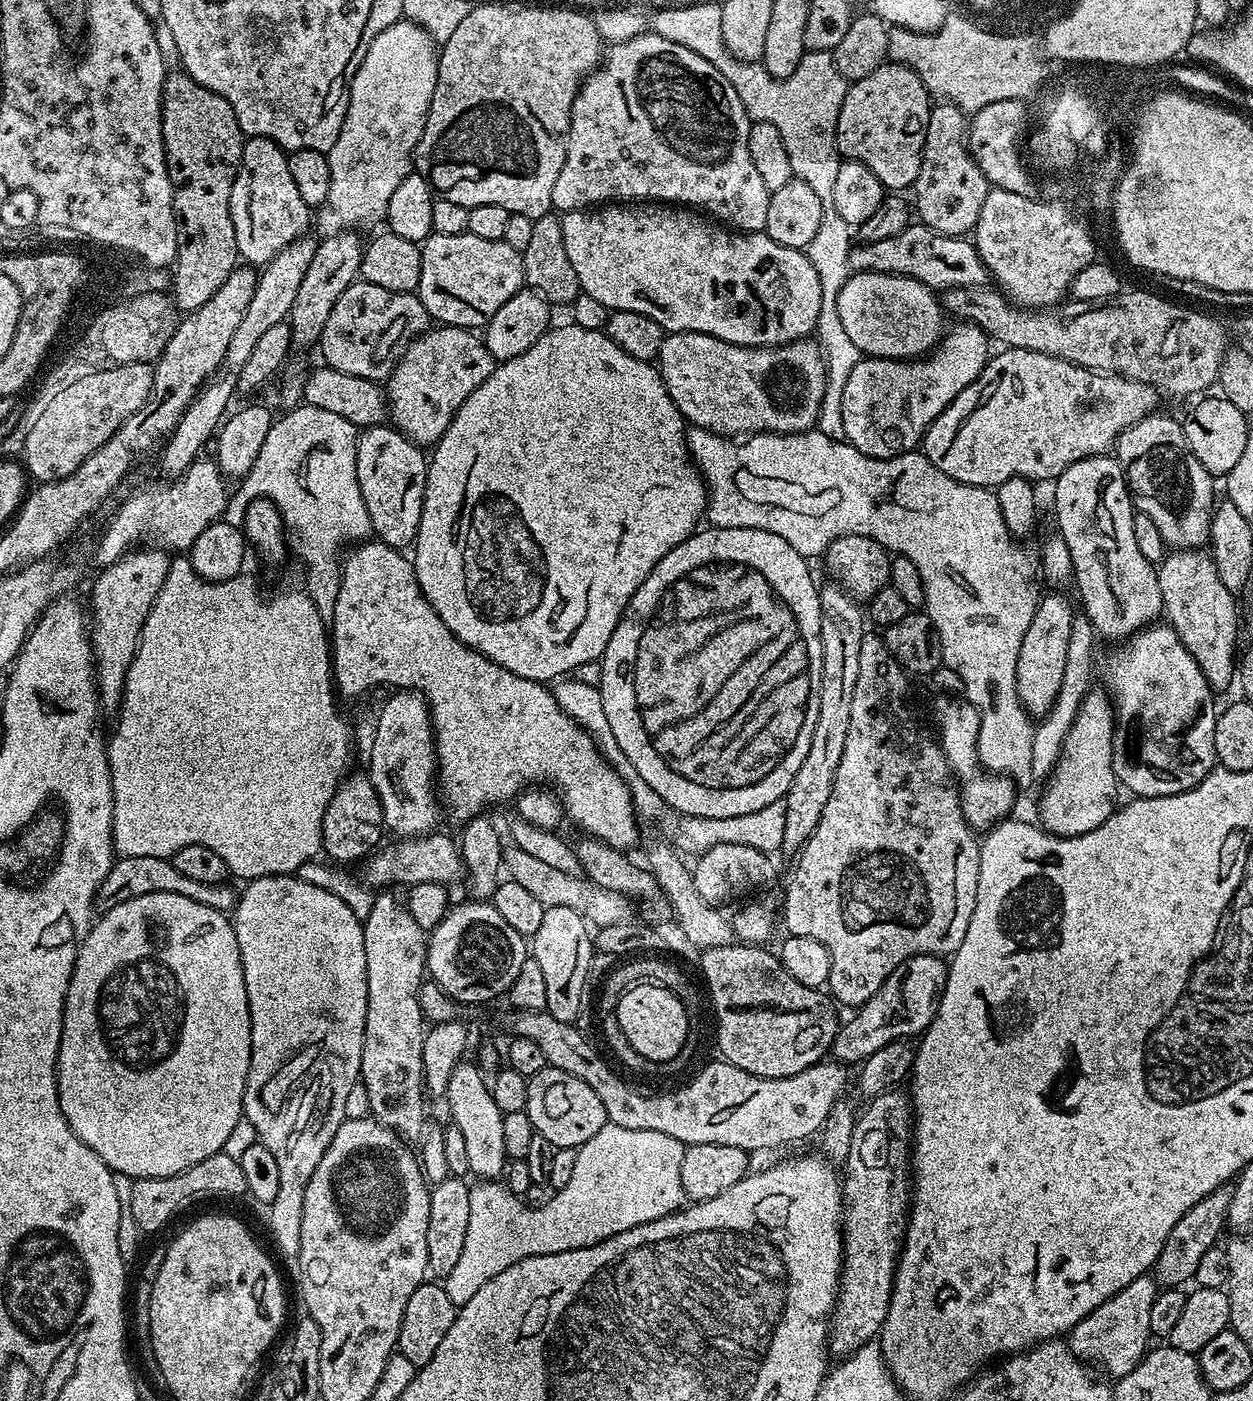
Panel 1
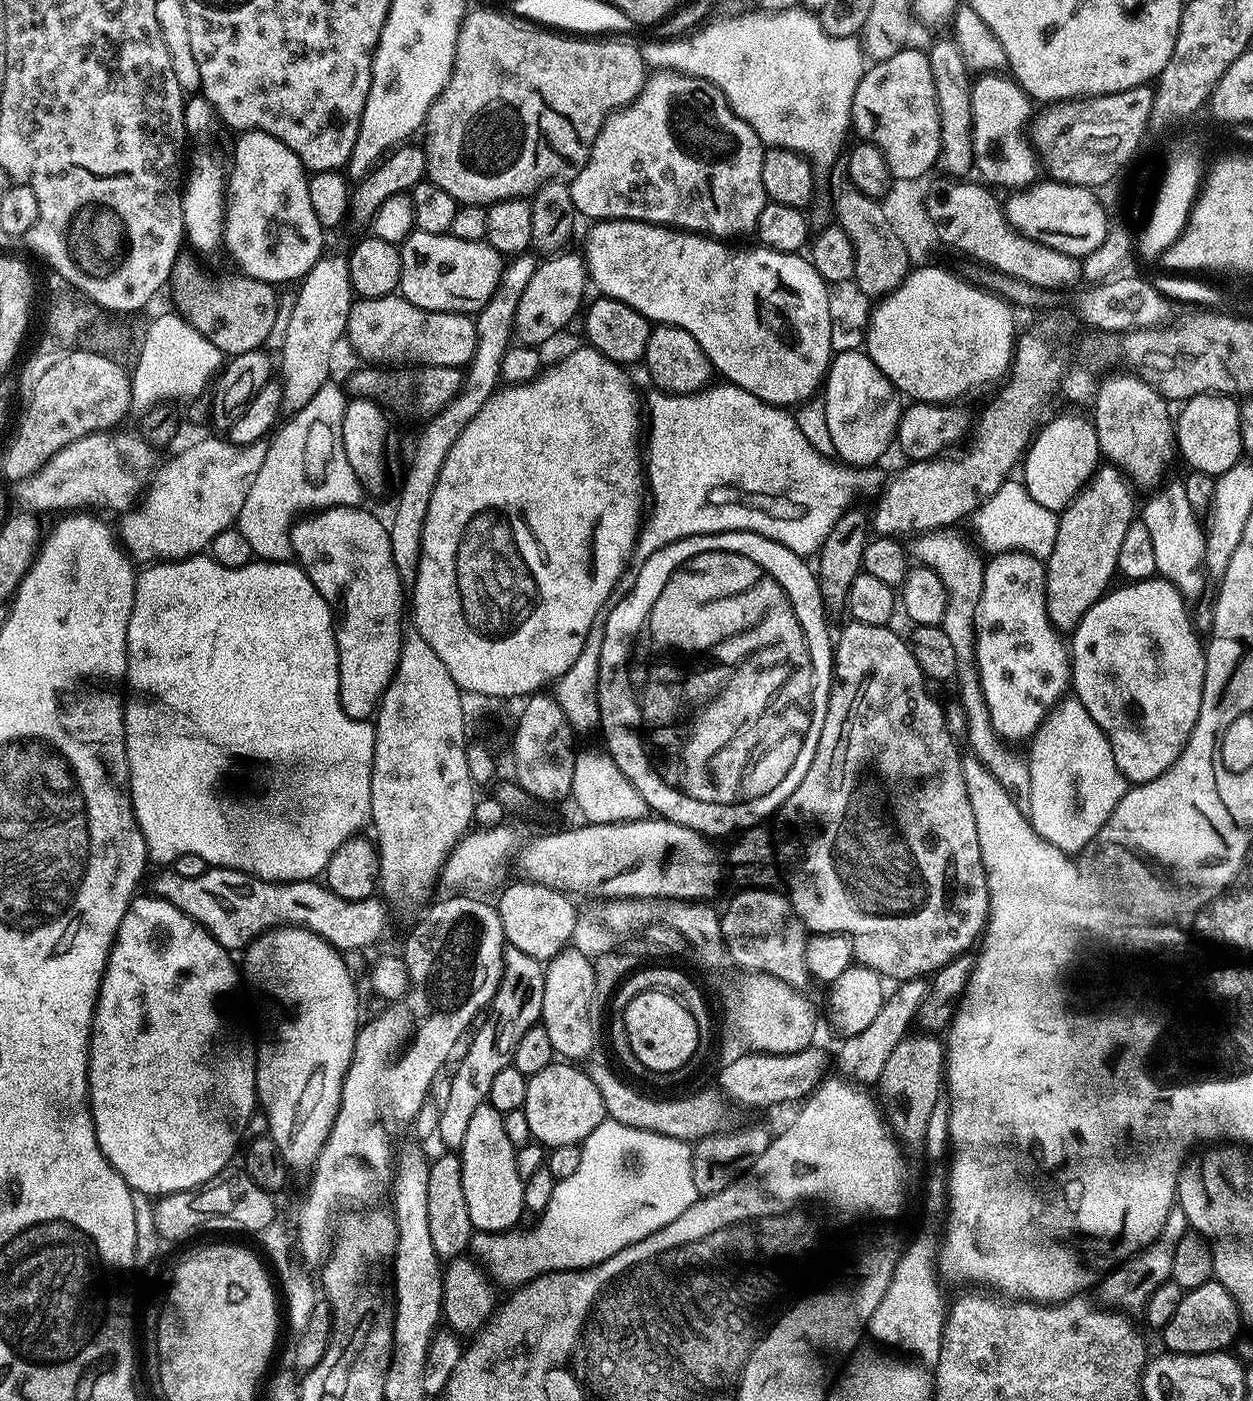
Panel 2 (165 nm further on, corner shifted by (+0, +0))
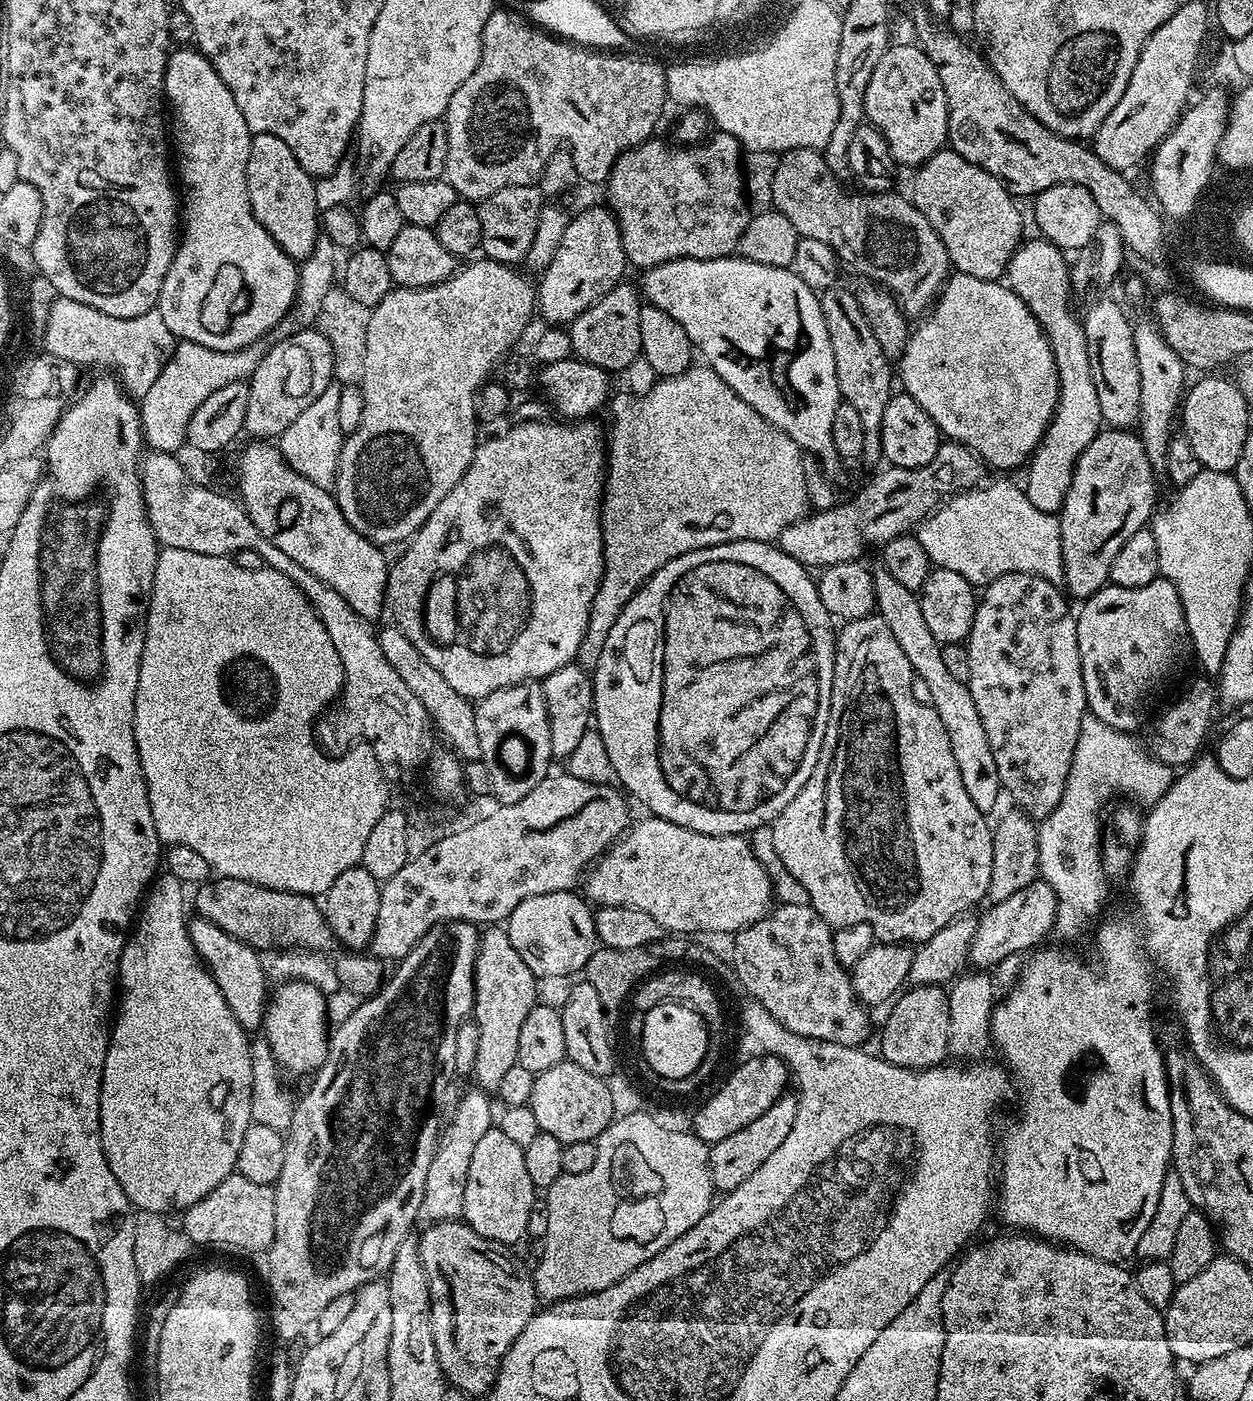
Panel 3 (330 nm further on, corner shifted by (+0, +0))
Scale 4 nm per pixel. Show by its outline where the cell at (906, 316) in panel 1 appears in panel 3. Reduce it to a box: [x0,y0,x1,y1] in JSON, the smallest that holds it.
[898,272,1060,469]

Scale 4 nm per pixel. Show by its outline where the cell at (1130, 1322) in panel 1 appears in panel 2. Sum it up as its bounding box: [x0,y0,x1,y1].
[1098,1206,1189,1314]

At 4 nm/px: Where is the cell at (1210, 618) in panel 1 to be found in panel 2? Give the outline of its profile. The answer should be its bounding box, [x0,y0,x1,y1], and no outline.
[1142,482,1208,602]

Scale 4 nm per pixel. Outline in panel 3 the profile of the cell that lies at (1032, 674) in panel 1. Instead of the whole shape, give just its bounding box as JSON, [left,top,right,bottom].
[1058,428,1157,602]

